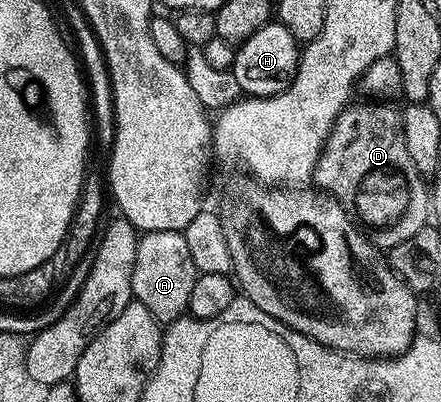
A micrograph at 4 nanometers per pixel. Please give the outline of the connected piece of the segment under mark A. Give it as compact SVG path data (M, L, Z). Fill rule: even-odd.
M157 230L140 235L137 246L137 262L133 266L131 295L160 322L178 320L187 312L189 294L197 273L193 258L189 258L189 246L185 246L182 232Z

